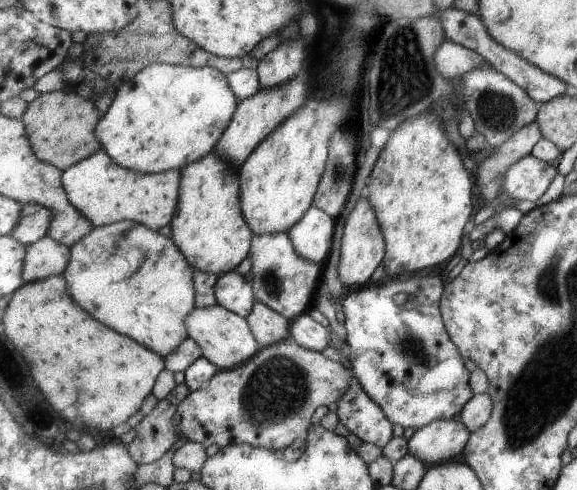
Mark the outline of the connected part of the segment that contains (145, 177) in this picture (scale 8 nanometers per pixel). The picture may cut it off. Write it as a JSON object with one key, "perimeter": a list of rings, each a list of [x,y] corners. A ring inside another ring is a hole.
{"perimeter":[[[104,149],[79,161],[63,173],[63,184],[70,201],[95,226],[130,220],[156,231],[166,227],[176,217],[182,179],[183,173],[180,170],[147,174],[125,168],[118,165]]]}

